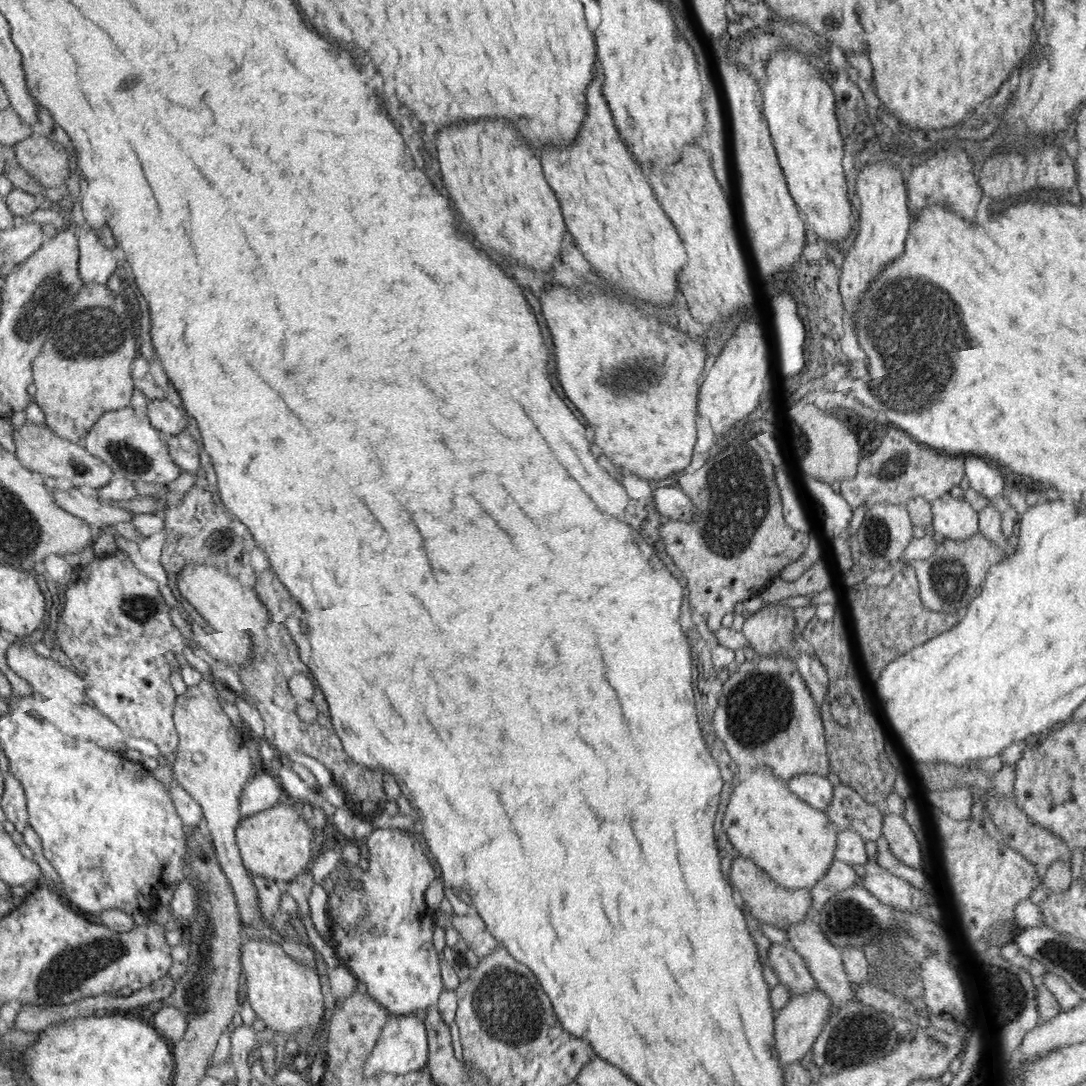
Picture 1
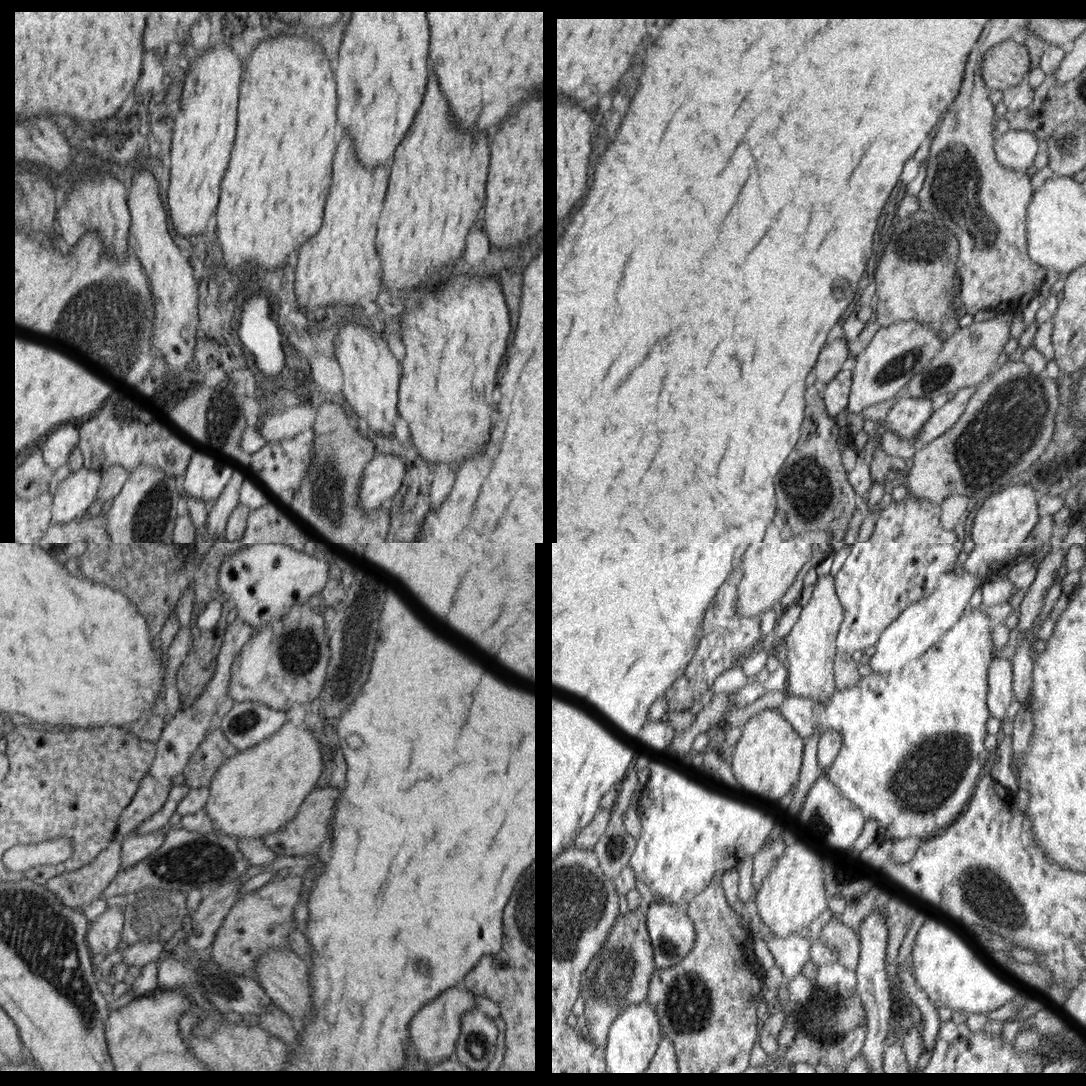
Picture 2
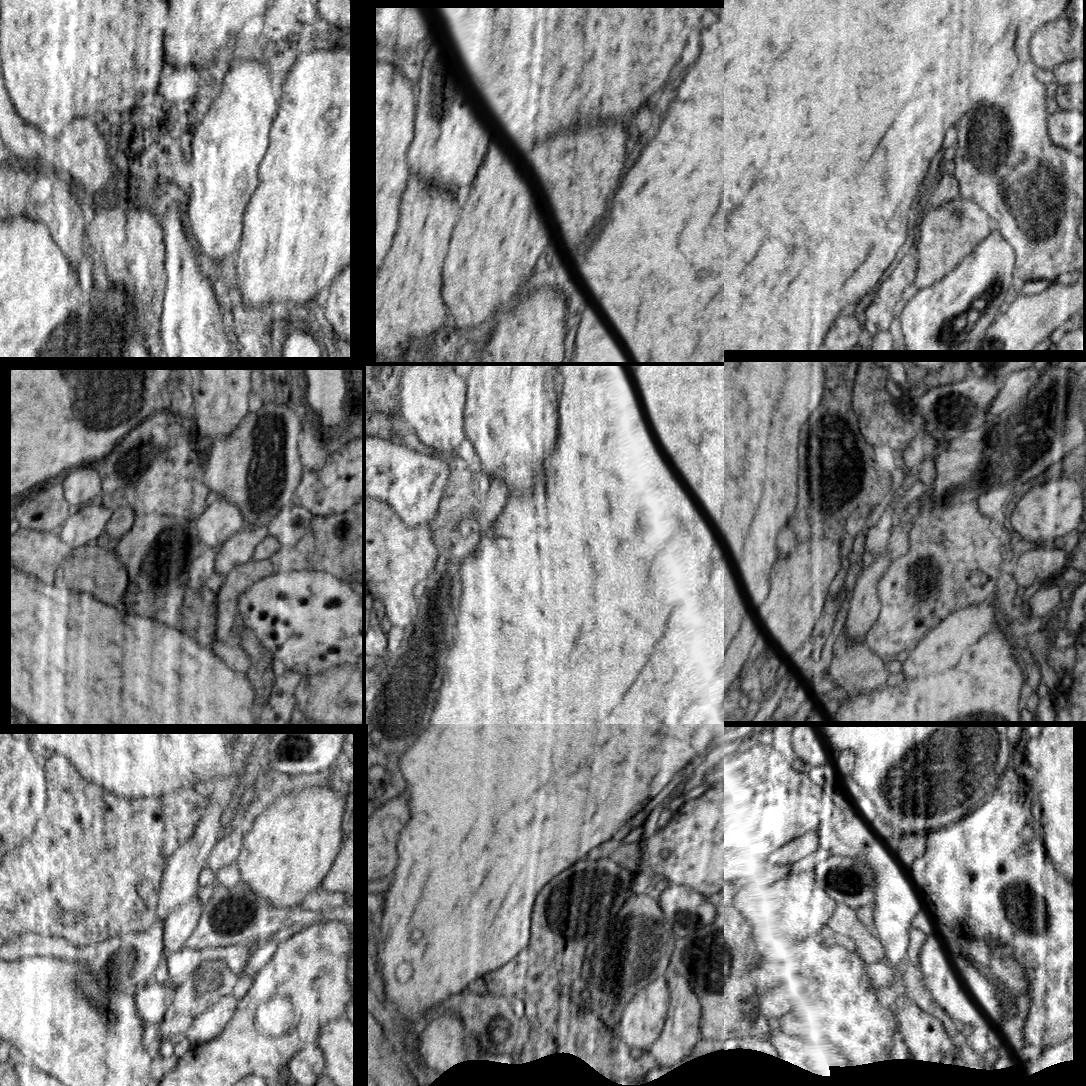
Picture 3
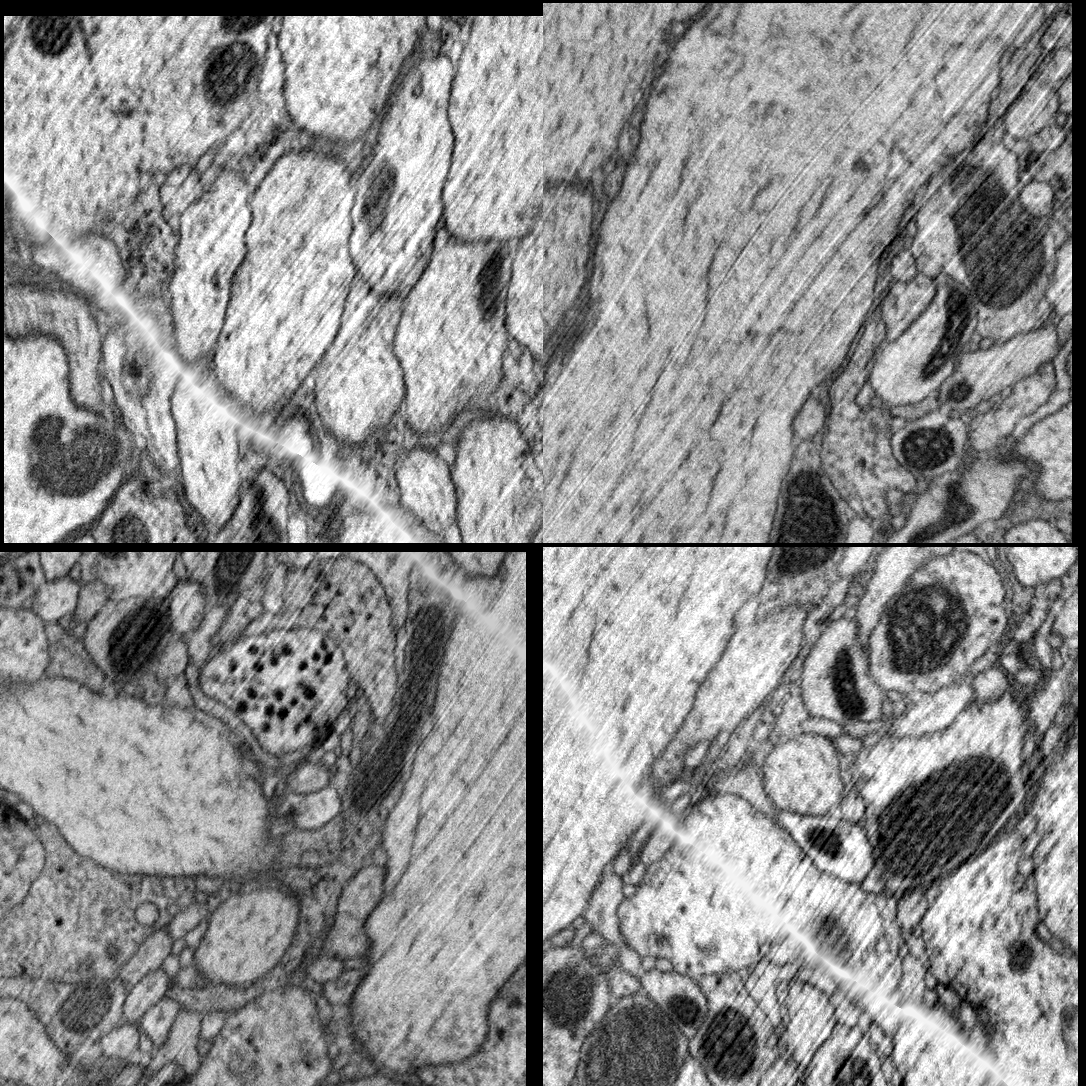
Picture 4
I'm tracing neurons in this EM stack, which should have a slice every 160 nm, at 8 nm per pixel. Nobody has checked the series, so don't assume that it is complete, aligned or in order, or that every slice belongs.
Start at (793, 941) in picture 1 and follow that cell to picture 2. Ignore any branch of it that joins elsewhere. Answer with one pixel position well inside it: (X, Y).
(220, 900)

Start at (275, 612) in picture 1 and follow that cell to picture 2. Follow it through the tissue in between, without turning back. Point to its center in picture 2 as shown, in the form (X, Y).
(725, 634)

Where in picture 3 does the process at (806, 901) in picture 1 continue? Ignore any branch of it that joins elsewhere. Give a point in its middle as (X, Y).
(375, 849)

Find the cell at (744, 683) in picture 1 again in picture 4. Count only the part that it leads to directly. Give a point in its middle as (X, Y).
(309, 777)

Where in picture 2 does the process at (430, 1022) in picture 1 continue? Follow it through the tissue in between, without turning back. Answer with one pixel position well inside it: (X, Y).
(622, 974)

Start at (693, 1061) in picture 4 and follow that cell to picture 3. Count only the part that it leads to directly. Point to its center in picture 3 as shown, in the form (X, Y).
(676, 1041)

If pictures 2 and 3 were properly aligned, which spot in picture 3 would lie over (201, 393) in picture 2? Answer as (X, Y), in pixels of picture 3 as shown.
(245, 401)

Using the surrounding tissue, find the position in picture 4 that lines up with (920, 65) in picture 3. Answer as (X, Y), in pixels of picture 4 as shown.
(884, 127)

